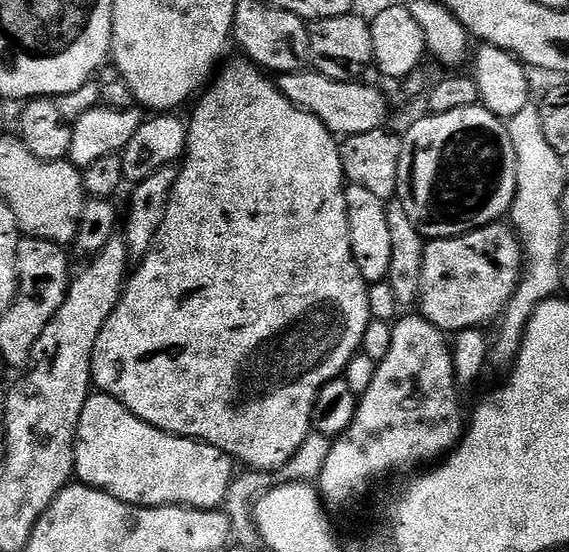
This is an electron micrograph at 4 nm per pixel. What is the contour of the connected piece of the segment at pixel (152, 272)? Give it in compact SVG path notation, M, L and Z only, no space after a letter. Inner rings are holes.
M247 59L239 60L230 62L228 66L225 64L215 74L211 84L199 94L198 100L195 102L195 105L197 105L196 110L192 113L192 121L187 122L188 145L184 148L184 156L178 165L180 174L174 183L174 191L170 195L170 203L166 207L162 227L158 227L150 251L137 264L140 266L137 269L135 266L134 272L127 278L120 295L120 302L114 307L110 319L106 319L106 323L102 327L102 335L98 335L98 343L94 343L92 383L99 392L118 399L118 403L122 403L134 415L138 415L138 419L142 419L162 431L173 433L176 437L190 437L193 441L204 441L208 445L218 447L226 455L230 455L233 462L240 464L241 461L244 467L249 470L268 475L271 474L273 469L281 469L292 458L294 451L298 451L298 447L302 447L306 435L312 432L312 412L314 411L314 403L318 399L318 391L322 391L322 387L326 387L326 383L337 380L343 374L344 368L350 363L350 359L361 352L362 335L366 335L366 327L374 320L374 315L370 311L370 299L368 298L369 282L362 279L362 271L358 271L358 263L354 263L354 251L350 247L350 219L348 218L348 204L344 194L346 178L337 138L314 115L310 115L305 109L300 109L294 103L290 103L290 99L286 99L286 95L282 95L279 84L265 70L253 65Z

